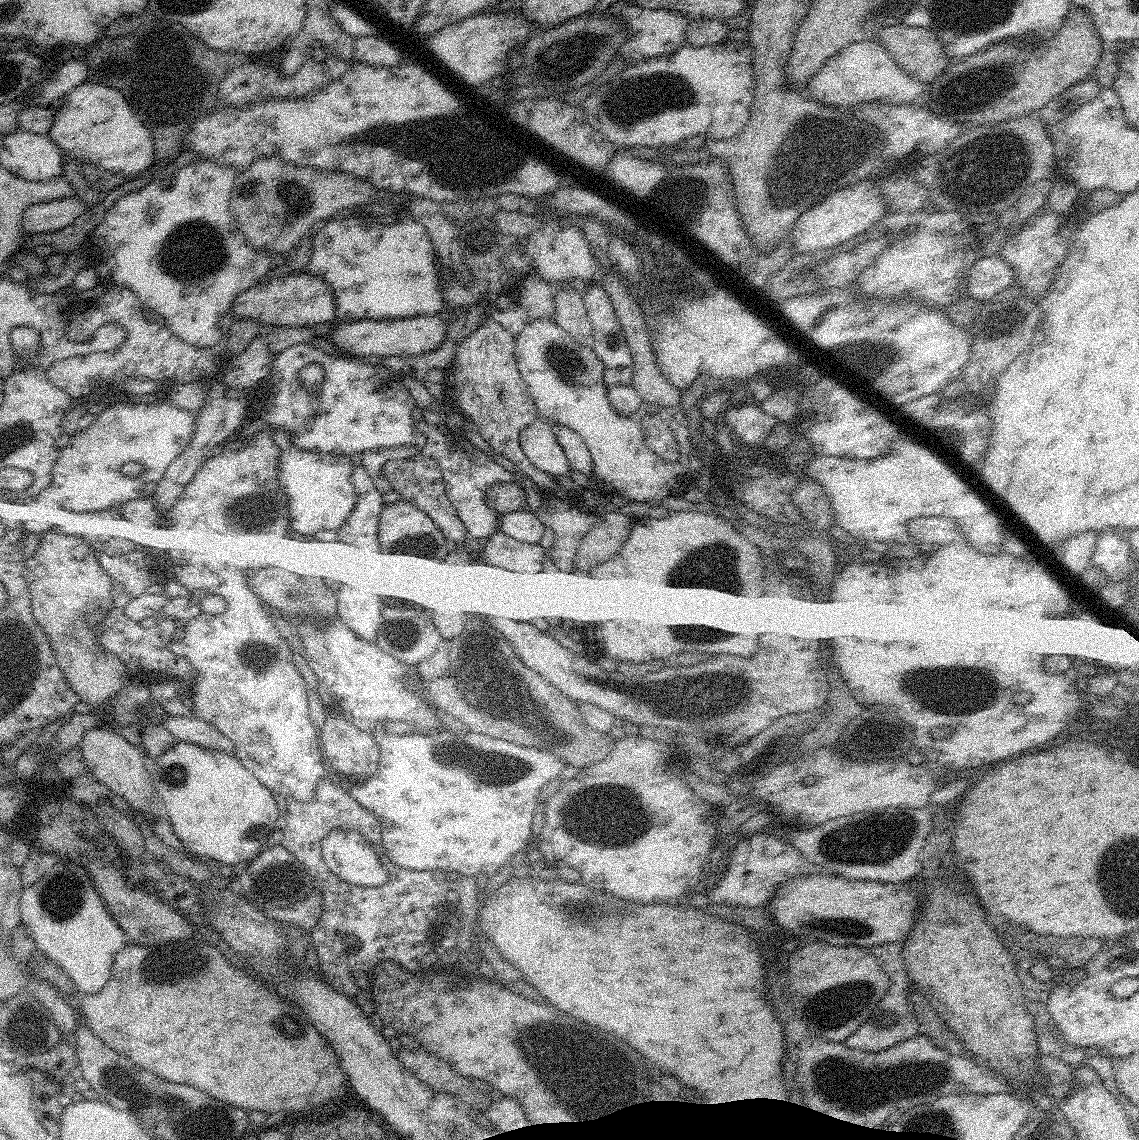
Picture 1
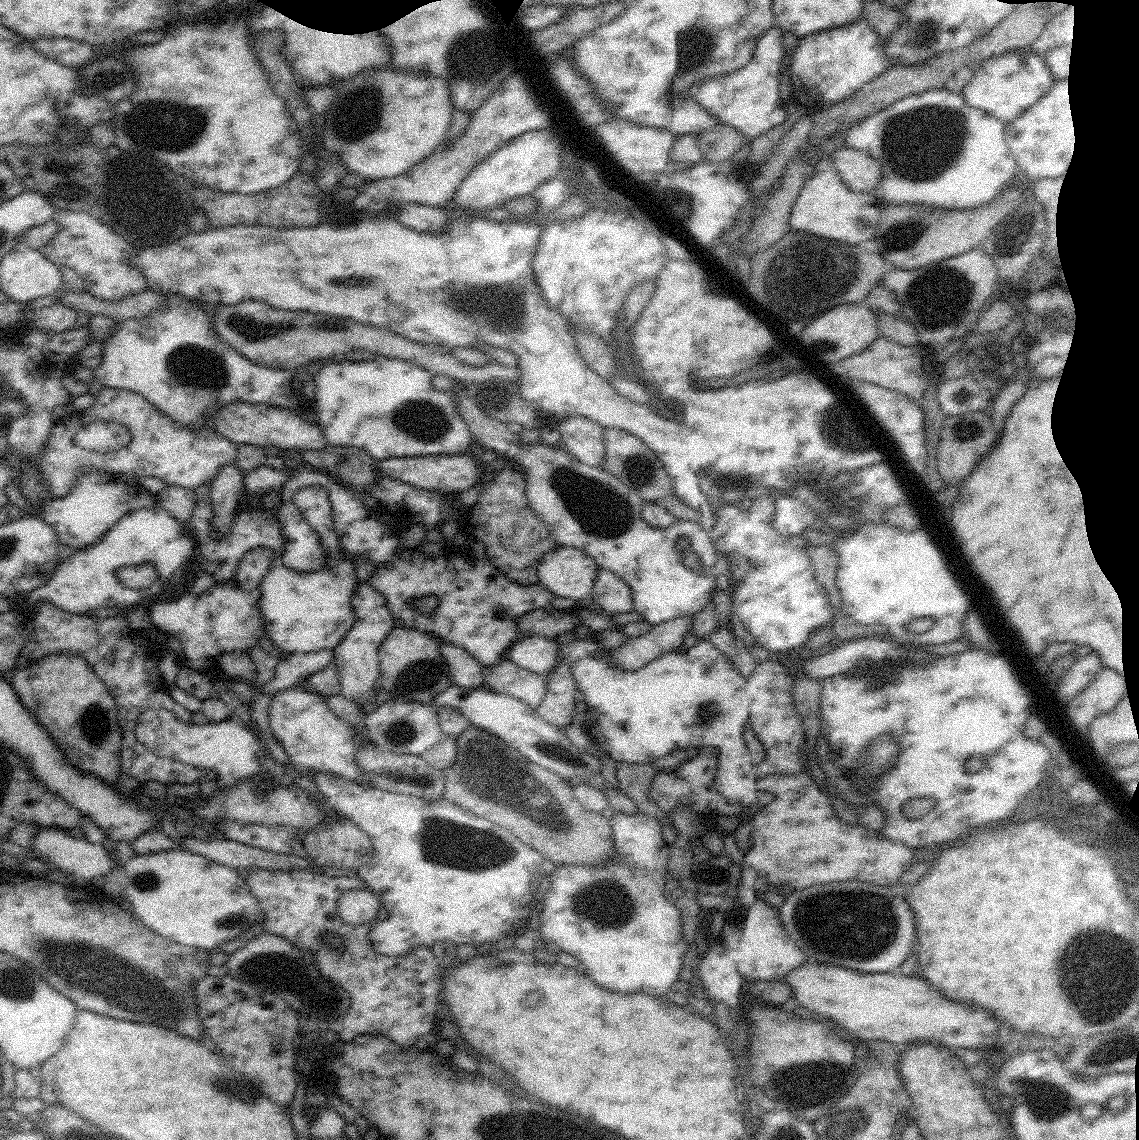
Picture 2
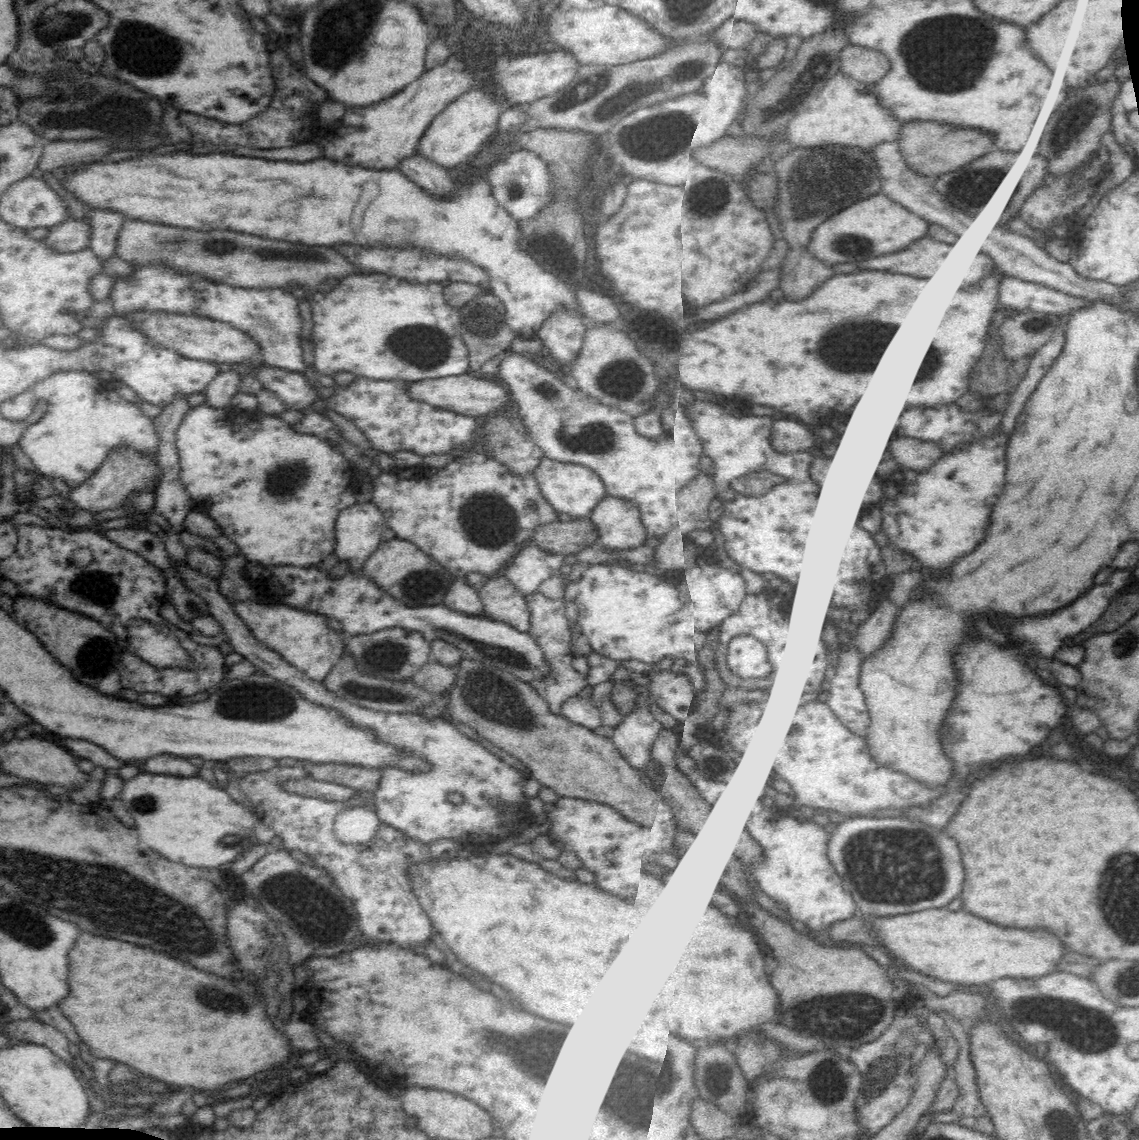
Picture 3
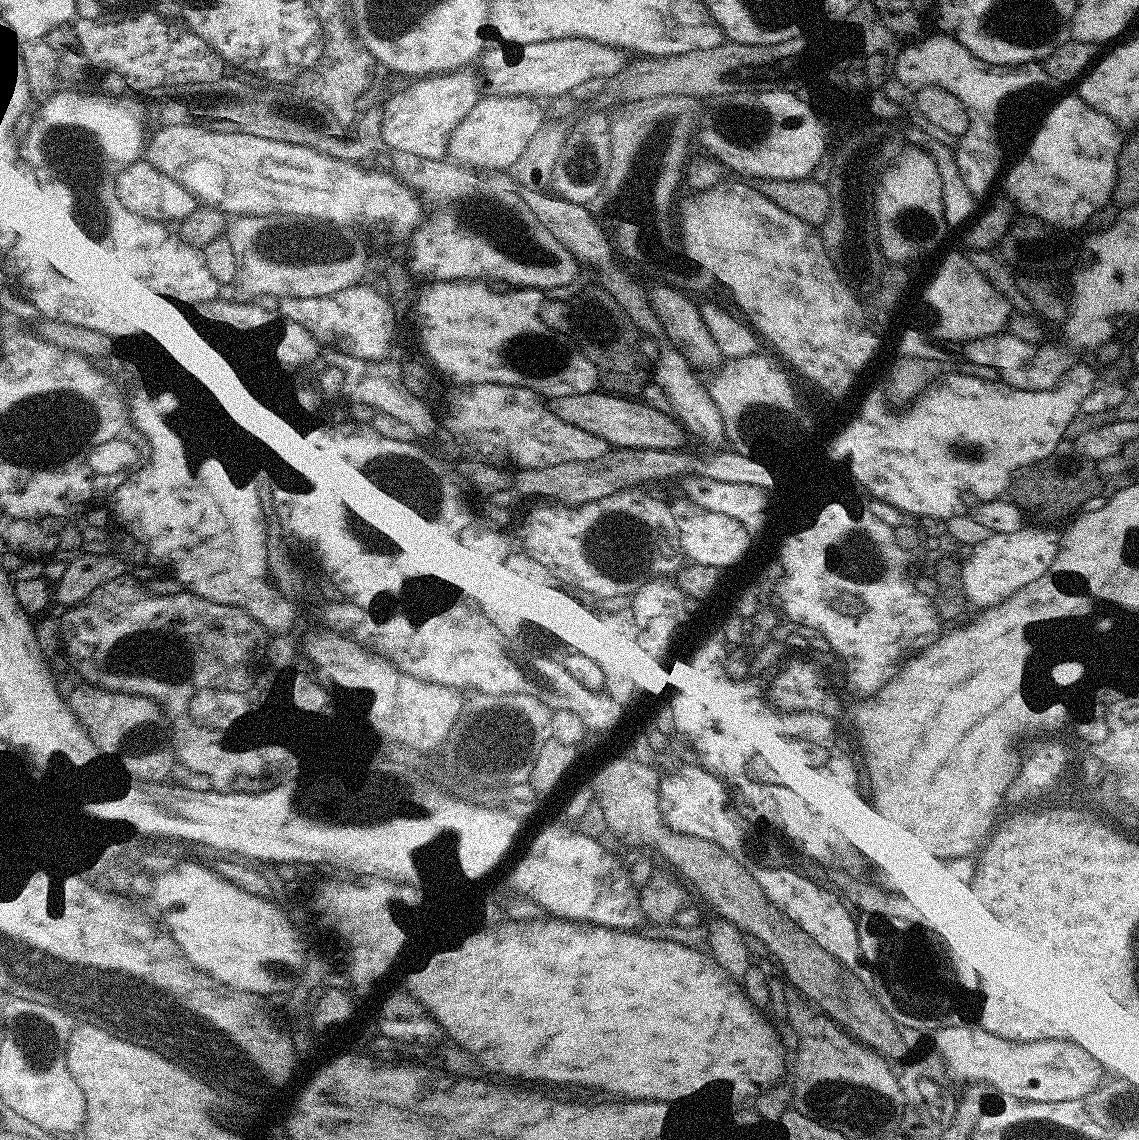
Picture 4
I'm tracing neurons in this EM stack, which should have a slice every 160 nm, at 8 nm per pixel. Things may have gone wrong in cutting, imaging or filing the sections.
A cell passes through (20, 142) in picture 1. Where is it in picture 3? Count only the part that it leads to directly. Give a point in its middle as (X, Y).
(30, 203)

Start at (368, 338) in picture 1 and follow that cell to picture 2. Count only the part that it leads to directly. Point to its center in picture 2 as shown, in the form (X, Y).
(447, 473)

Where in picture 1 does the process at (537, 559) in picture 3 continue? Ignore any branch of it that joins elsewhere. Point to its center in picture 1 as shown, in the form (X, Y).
(524, 526)

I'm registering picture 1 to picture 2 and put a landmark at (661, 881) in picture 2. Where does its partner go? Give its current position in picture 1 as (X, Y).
(675, 789)

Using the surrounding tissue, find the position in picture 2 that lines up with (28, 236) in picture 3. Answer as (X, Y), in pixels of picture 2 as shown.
(34, 308)

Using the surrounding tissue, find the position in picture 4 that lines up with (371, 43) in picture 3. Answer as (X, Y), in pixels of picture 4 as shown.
(427, 25)

